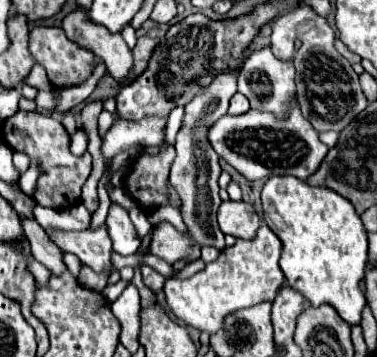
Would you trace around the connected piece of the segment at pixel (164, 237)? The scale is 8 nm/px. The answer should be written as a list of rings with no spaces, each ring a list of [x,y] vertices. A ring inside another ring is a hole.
[[[160,222],[152,228],[148,252],[166,260],[168,264],[174,264],[180,258],[200,258],[200,250],[192,244],[190,236],[180,234],[170,222]]]

